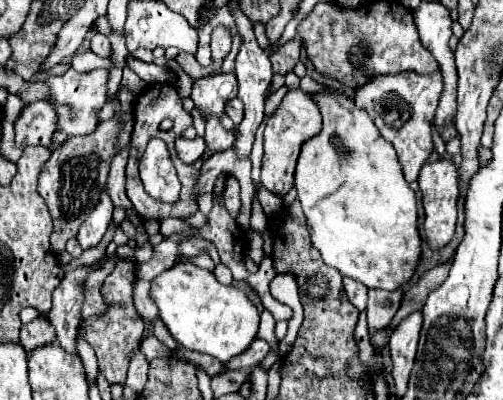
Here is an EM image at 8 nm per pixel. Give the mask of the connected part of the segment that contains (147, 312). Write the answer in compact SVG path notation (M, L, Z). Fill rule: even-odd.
M137 278L133 282L133 306L143 318L153 320L153 318L157 318L157 306L151 300L149 290L151 290L151 282L145 282L145 280Z

